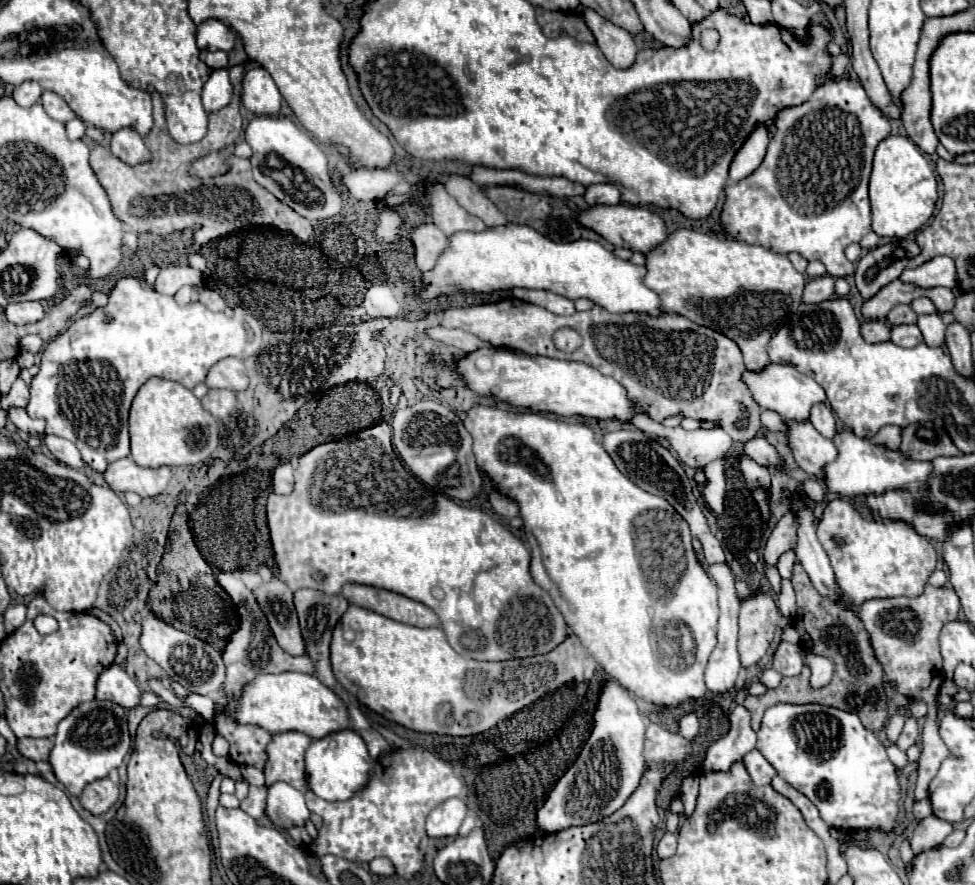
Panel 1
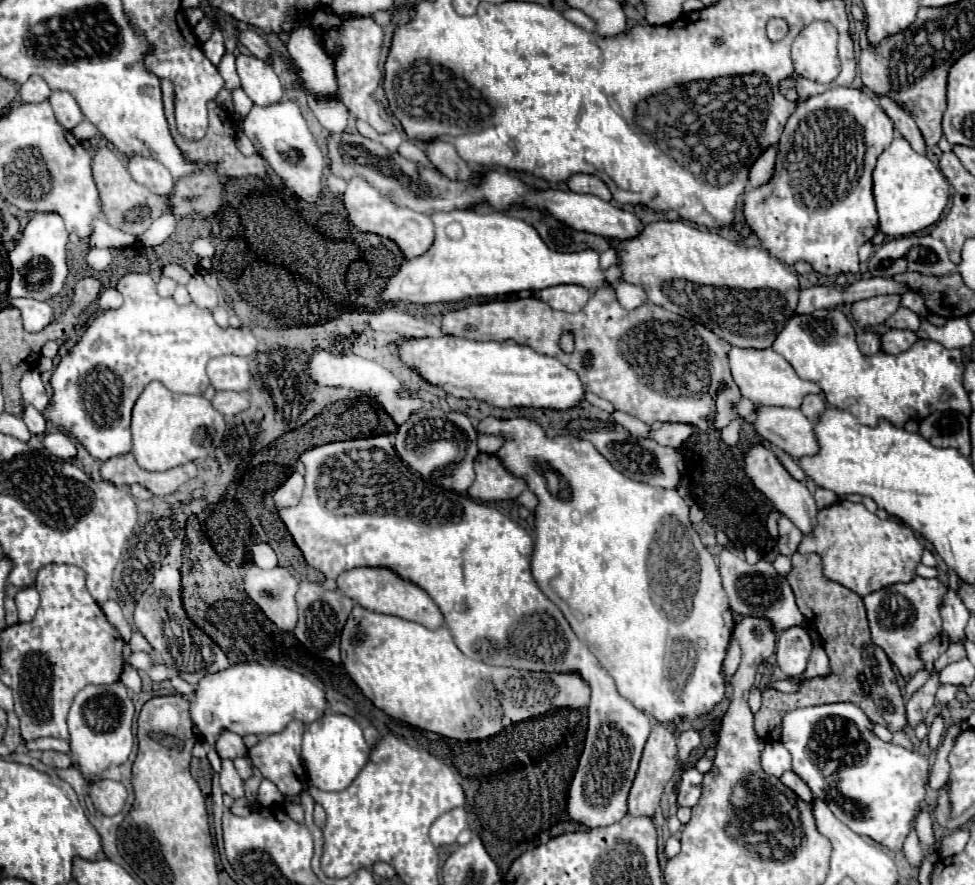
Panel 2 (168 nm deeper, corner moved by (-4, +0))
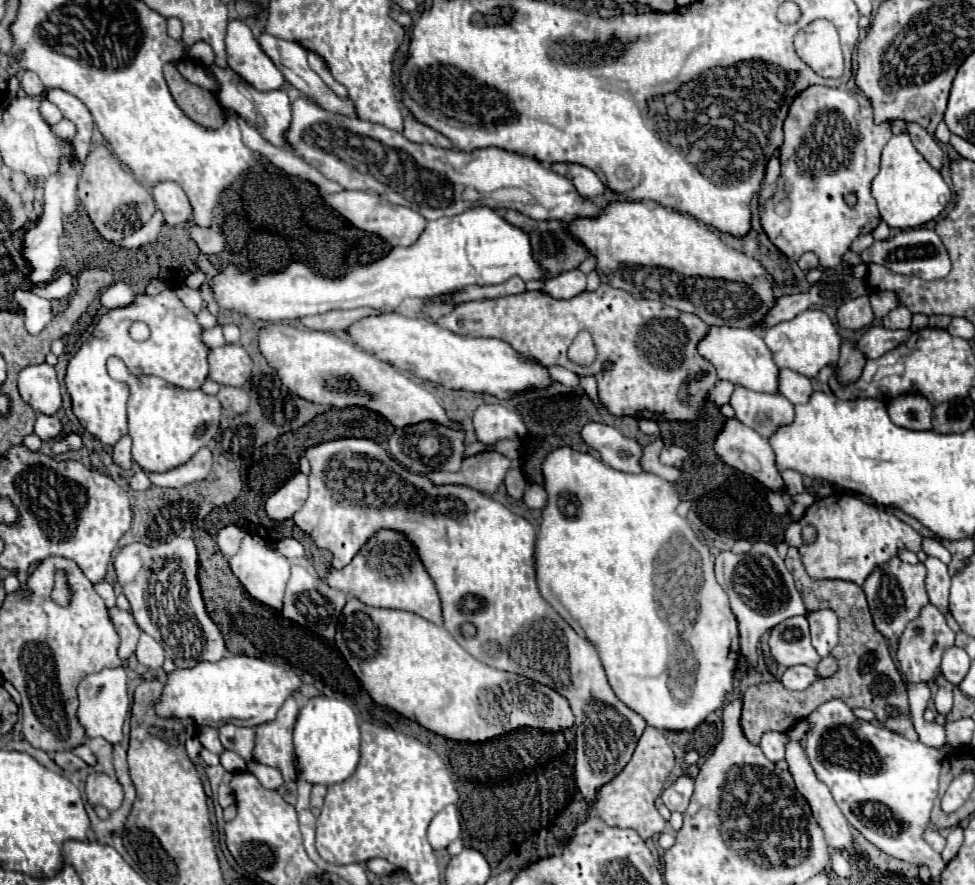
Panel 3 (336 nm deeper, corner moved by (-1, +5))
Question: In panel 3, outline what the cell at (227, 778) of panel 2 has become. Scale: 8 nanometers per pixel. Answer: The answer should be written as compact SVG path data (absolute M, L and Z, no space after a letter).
M200 727L198 729L198 739L212 753L220 755L224 751L224 747L222 747L222 743L218 739L218 729L214 729L214 727Z

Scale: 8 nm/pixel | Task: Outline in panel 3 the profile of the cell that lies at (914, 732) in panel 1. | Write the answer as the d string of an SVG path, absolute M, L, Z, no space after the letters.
M932 603L922 607L918 619L912 619L898 639L896 657L898 657L898 663L900 663L900 669L906 681L908 683L932 681L938 675L942 653L952 645L954 645L954 631L948 627L944 615Z

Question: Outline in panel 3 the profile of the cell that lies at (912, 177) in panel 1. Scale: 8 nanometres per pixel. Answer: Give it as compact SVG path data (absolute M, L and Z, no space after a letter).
M906 133L894 135L882 151L880 173L872 181L872 195L878 201L880 217L898 229L920 227L936 219L952 199L952 193L942 175L916 151Z

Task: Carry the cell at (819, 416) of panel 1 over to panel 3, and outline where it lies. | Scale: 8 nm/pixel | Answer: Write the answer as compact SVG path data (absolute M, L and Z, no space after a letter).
M780 369L778 371L778 393L784 395L790 403L806 403L812 395L812 385L810 379L804 375L798 375L796 371L790 369Z

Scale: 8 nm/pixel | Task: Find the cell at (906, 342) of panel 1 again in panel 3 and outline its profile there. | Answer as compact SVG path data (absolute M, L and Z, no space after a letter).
M870 325L856 343L866 359L878 359L894 347L902 345L910 335L912 331L892 331L882 325Z

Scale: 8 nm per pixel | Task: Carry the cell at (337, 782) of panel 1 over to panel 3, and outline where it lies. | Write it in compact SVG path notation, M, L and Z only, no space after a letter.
M302 683L302 691L308 703L300 709L296 725L294 725L294 744L292 729L292 747L296 753L296 767L298 767L298 777L306 779L308 783L320 783L320 785L334 785L346 781L360 759L360 725L354 709L340 701L340 699L330 699L326 695L318 695L318 691Z

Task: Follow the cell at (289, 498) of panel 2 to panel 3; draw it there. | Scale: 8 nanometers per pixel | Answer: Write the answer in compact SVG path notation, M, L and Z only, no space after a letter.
M304 473L294 475L284 487L272 493L266 501L266 515L274 521L292 519L308 497L308 477Z

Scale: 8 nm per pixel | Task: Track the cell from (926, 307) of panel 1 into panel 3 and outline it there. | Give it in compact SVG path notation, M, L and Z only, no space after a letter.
M892 291L872 293L870 301L872 301L872 311L874 311L876 321L880 321L884 315L888 315L898 305L898 299L896 299L896 295Z

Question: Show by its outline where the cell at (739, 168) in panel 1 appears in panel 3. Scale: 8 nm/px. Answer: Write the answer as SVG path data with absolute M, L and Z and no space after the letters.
M772 157L772 159L768 161L768 167L766 167L764 183L776 183L778 177L780 177L780 161L778 161L778 157Z

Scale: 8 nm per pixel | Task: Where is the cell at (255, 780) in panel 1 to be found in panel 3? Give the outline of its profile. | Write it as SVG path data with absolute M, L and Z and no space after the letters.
M222 751L220 753L220 763L230 773L238 773L238 771L246 769L246 761L238 753L234 753L234 751Z

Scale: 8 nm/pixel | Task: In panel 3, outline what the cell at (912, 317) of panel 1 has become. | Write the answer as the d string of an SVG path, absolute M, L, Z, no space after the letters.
M898 305L882 319L882 323L886 329L910 329L910 319L912 319L912 313L906 307Z

